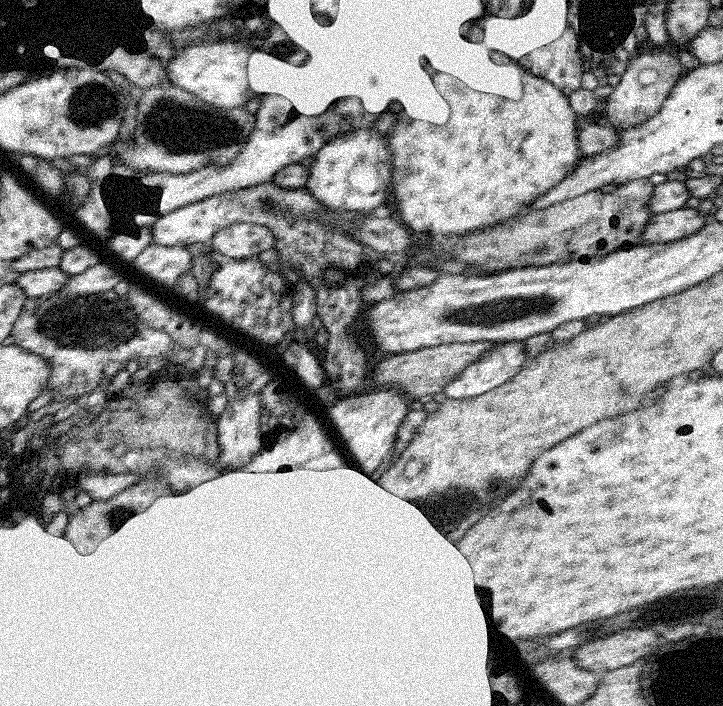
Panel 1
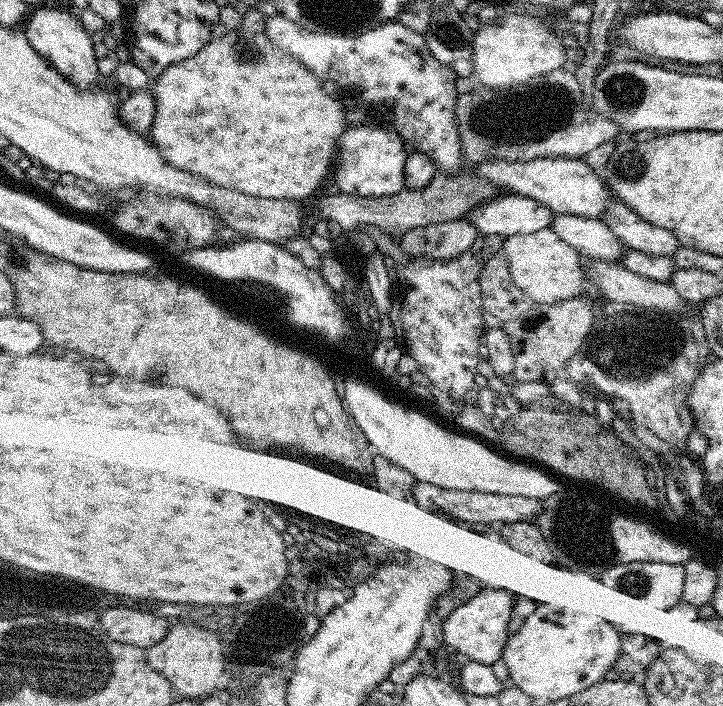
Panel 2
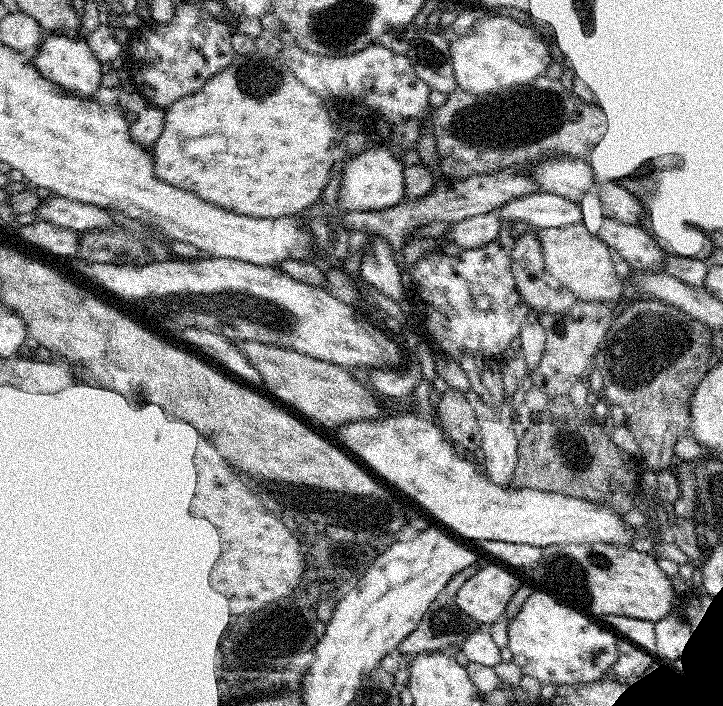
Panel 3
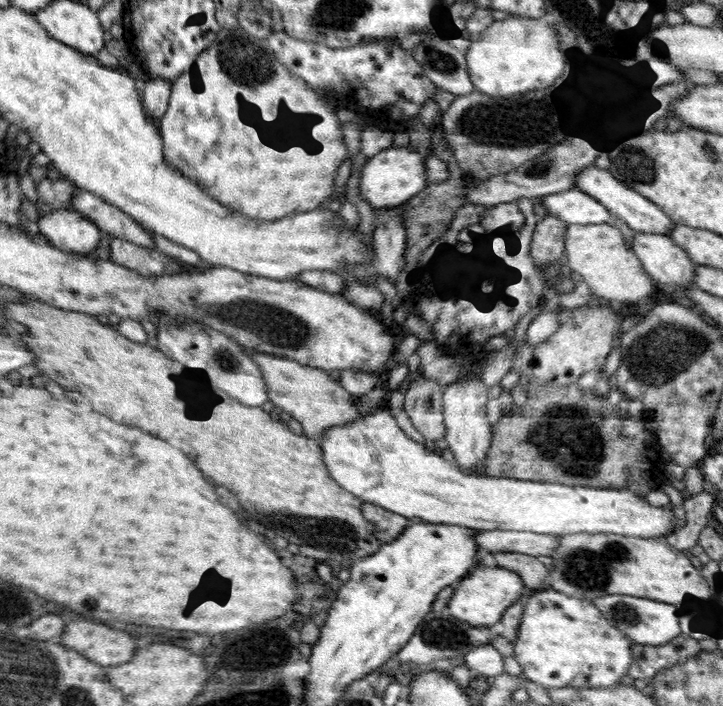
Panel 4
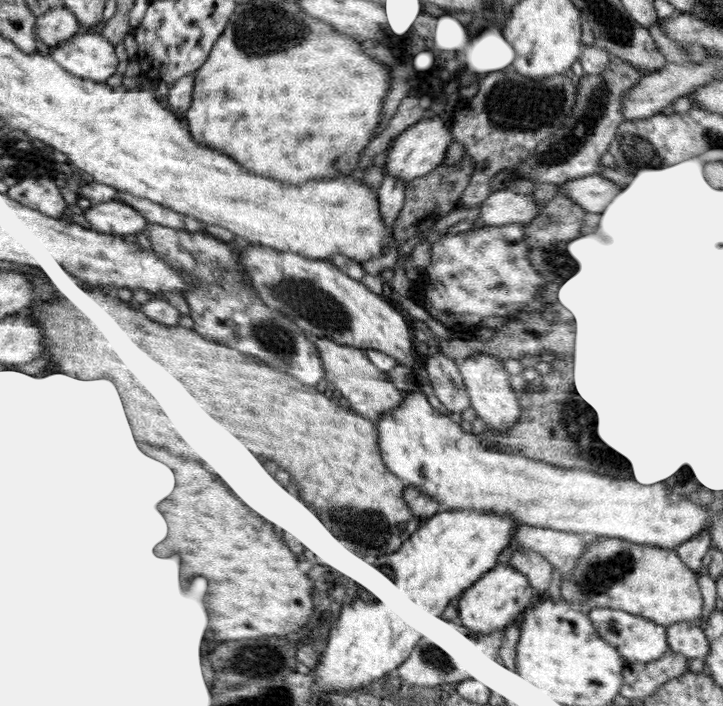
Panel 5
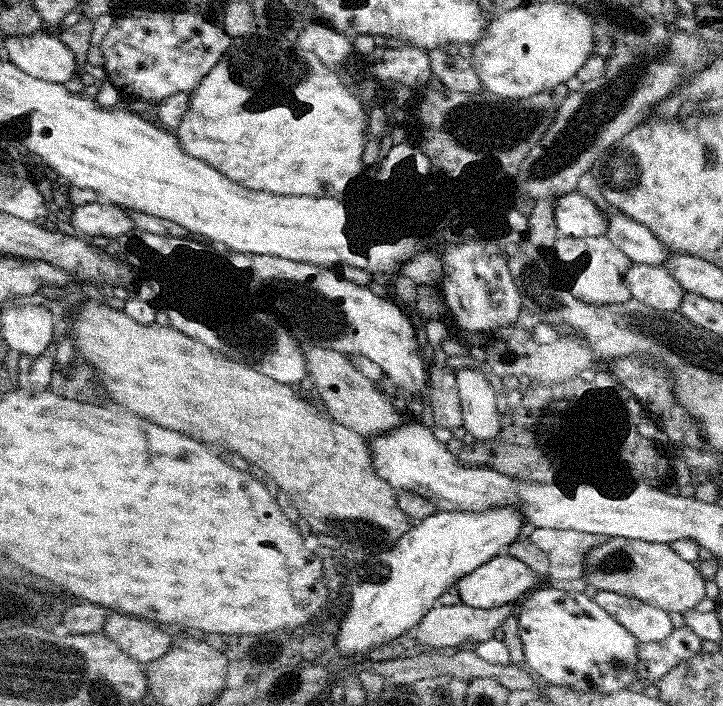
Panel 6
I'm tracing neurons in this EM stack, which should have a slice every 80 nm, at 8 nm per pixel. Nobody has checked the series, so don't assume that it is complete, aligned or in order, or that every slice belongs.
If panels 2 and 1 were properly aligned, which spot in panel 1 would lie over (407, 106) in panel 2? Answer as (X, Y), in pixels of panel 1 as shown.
(312, 122)

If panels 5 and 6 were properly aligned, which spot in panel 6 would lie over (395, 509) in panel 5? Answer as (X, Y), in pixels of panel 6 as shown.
(380, 513)

